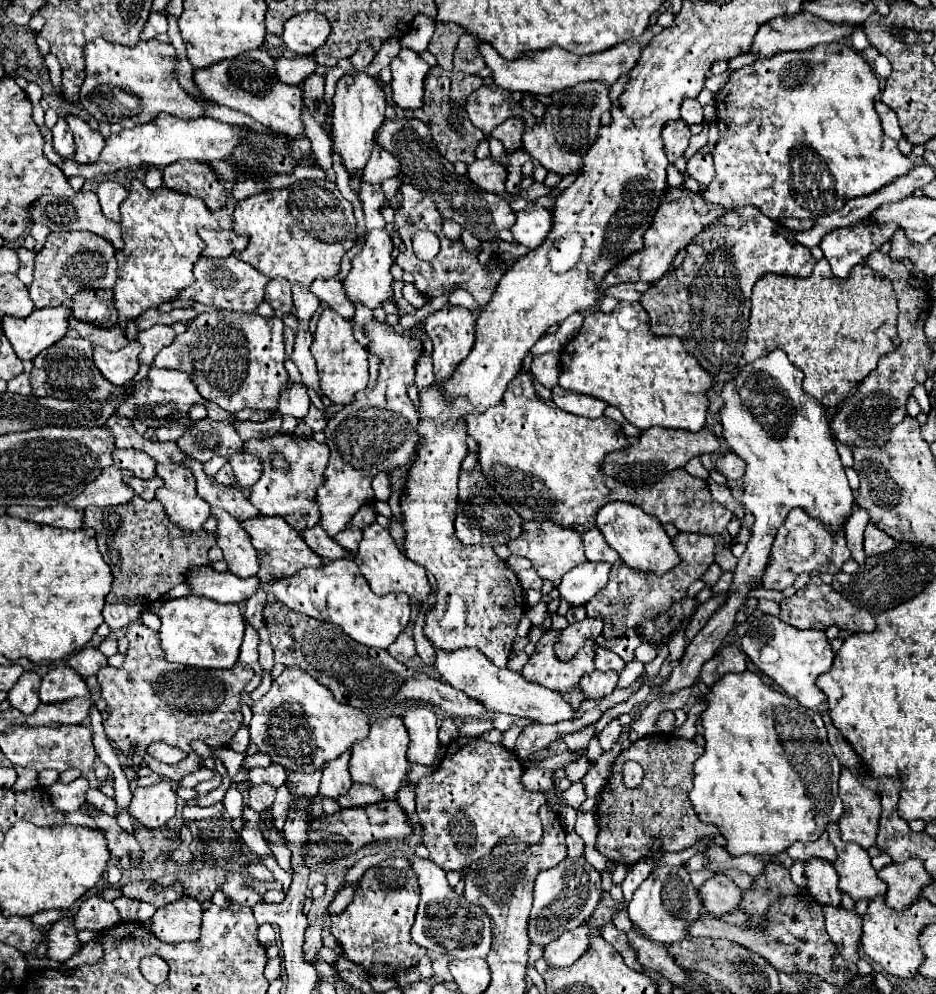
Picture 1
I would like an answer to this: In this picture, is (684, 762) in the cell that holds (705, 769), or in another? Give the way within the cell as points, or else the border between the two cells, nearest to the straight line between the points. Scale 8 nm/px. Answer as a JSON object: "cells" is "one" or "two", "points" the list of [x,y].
{"cells":"two","points":[[704,747],[704,753],[694,764],[693,788],[689,791],[688,798],[698,818],[706,824],[713,824],[718,829],[719,834]]}

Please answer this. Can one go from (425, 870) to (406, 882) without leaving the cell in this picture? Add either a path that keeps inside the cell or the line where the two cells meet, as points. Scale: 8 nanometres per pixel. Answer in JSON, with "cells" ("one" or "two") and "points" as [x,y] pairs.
{"cells":"two","points":[[400,857],[407,858],[411,862],[411,867],[418,877],[421,897],[419,897],[419,906],[410,934],[414,942],[426,948],[427,951]]}

